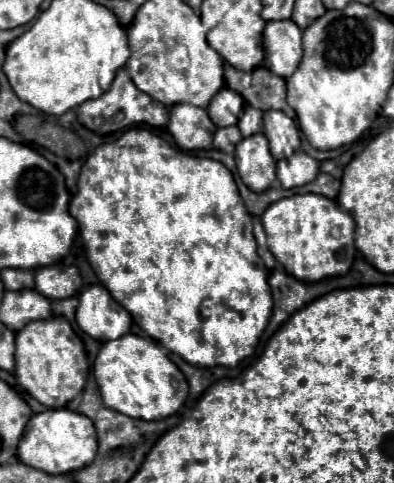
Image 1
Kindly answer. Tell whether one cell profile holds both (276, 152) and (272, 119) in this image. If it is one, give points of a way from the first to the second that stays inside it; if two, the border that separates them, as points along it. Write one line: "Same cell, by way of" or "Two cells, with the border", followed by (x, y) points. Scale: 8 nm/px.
Same cell, by way of (272, 136)

